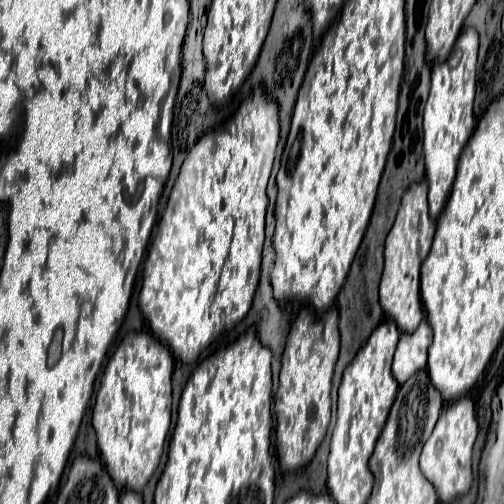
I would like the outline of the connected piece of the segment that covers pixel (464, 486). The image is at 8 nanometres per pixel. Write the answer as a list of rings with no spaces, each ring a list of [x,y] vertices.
[[[460,398],[453,404],[447,404],[435,424],[433,434],[423,446],[421,452],[421,472],[435,486],[441,502],[451,502],[459,494],[465,494],[471,486],[471,456],[473,444],[477,438],[476,405],[471,398]]]

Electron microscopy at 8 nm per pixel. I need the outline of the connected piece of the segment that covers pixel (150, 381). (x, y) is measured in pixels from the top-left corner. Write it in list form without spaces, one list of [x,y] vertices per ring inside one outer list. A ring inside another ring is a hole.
[[[131,332],[107,362],[93,408],[97,446],[117,488],[141,492],[159,466],[171,426],[171,370],[169,348],[149,332]]]

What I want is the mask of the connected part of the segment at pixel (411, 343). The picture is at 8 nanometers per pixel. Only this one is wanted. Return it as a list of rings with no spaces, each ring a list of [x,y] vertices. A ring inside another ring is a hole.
[[[423,320],[415,332],[401,334],[393,358],[393,376],[399,384],[407,382],[407,378],[415,374],[415,370],[423,370],[427,366],[429,344],[431,344],[431,326],[427,320]]]

